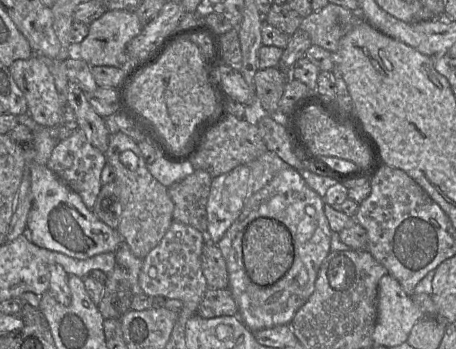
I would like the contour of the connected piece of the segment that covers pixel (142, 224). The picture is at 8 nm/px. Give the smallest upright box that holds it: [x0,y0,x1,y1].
[106,132,174,257]

